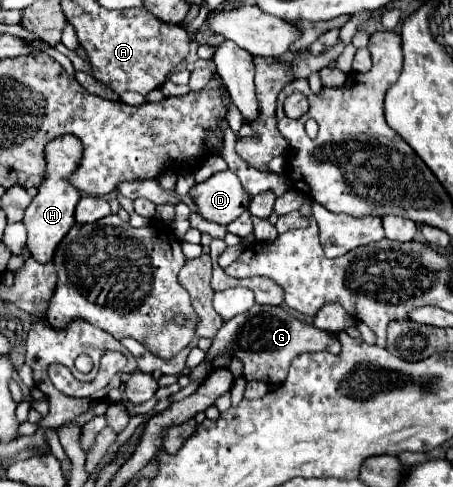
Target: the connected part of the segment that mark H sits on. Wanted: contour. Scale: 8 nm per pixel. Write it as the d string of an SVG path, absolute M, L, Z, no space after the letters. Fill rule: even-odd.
M65 135L59 139L53 139L47 147L45 147L45 159L47 159L47 175L43 179L43 185L39 187L37 197L31 201L31 205L25 211L25 227L27 227L27 247L33 255L35 261L39 263L49 263L53 259L53 253L57 249L57 245L61 243L61 237L65 237L65 233L69 233L69 229L75 225L75 217L73 217L73 209L77 205L77 201L81 199L81 193L67 183L67 179L71 177L71 173L79 167L83 155L83 145L77 137Z

